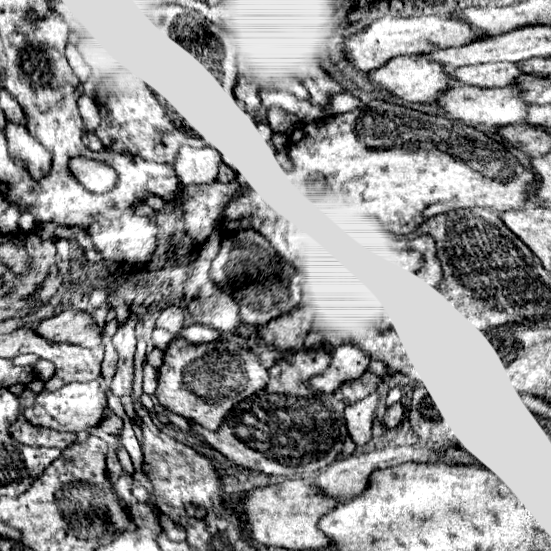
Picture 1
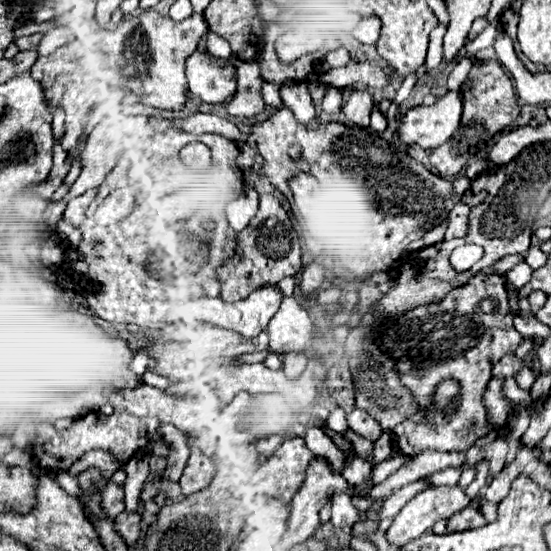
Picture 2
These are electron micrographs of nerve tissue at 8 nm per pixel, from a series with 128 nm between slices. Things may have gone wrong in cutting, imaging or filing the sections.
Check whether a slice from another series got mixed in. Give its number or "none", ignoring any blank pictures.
none

